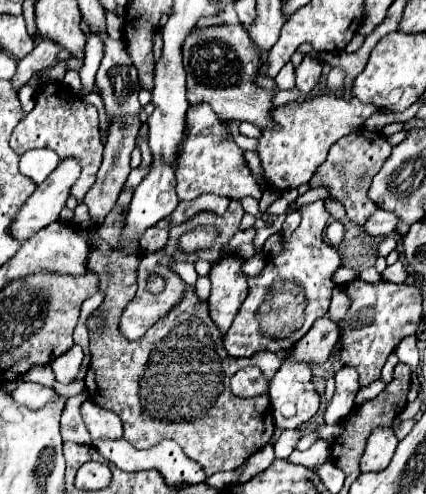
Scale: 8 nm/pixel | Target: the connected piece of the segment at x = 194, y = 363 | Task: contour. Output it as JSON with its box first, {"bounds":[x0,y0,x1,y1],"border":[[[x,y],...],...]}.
{"bounds":[85,238,281,476],"border":[[[101,238],[91,242],[89,268],[101,276],[101,290],[105,292],[103,310],[107,312],[107,328],[101,338],[91,342],[93,358],[85,376],[85,388],[91,402],[113,410],[123,420],[123,438],[139,450],[171,438],[191,460],[201,464],[207,476],[239,468],[271,440],[275,422],[269,394],[239,398],[231,392],[229,380],[245,366],[259,366],[263,376],[271,382],[271,374],[279,370],[281,356],[263,350],[251,358],[231,358],[223,348],[217,326],[209,318],[207,302],[199,300],[193,286],[185,286],[179,304],[167,316],[157,320],[143,338],[123,338],[119,332],[119,318],[137,292],[139,258],[137,254],[125,256],[123,252],[109,250],[109,244]]]}

